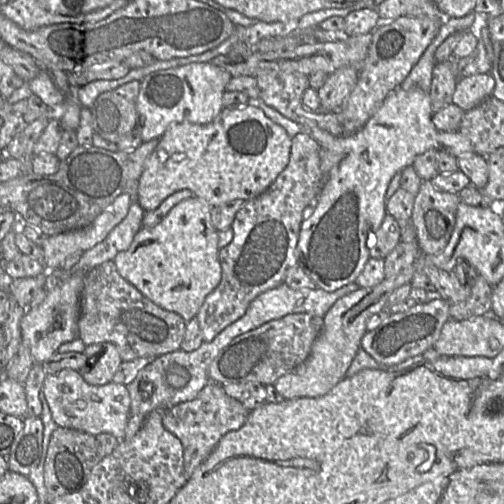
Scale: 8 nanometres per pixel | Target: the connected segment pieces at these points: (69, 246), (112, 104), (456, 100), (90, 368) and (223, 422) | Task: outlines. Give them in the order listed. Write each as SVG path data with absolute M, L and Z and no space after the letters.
M123 193L119 195L113 203L99 214L89 225L67 233L47 236L41 245L44 251L44 269L55 270L63 264L64 260L68 256L77 251L85 252L103 241L111 230L126 217L133 201L135 201L135 199L133 199L129 194Z
M133 80L97 97L90 108L95 134L118 144L137 127L140 86L141 81Z
M490 73L474 74L459 78L452 103L465 112L492 96L495 79Z
M96 343L86 346L84 366L79 374L89 385L104 385L112 382L113 376L123 362L112 343Z
M209 382L194 399L164 411L162 419L164 428L176 436L183 446L186 481L207 459L225 434L244 425L249 413L241 402L228 396L223 386L216 382Z

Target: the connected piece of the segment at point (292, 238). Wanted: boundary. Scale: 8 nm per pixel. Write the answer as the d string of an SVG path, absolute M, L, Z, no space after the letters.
M304 132L297 133L292 137L287 166L263 193L246 200L237 212L231 224L233 239L227 246L219 250L219 261L222 269L221 281L206 297L196 316L204 341L213 340L227 326L241 318L257 296L283 284L287 269L298 264L296 248L301 224L323 184L323 174L320 169L320 149L321 146L311 135Z

